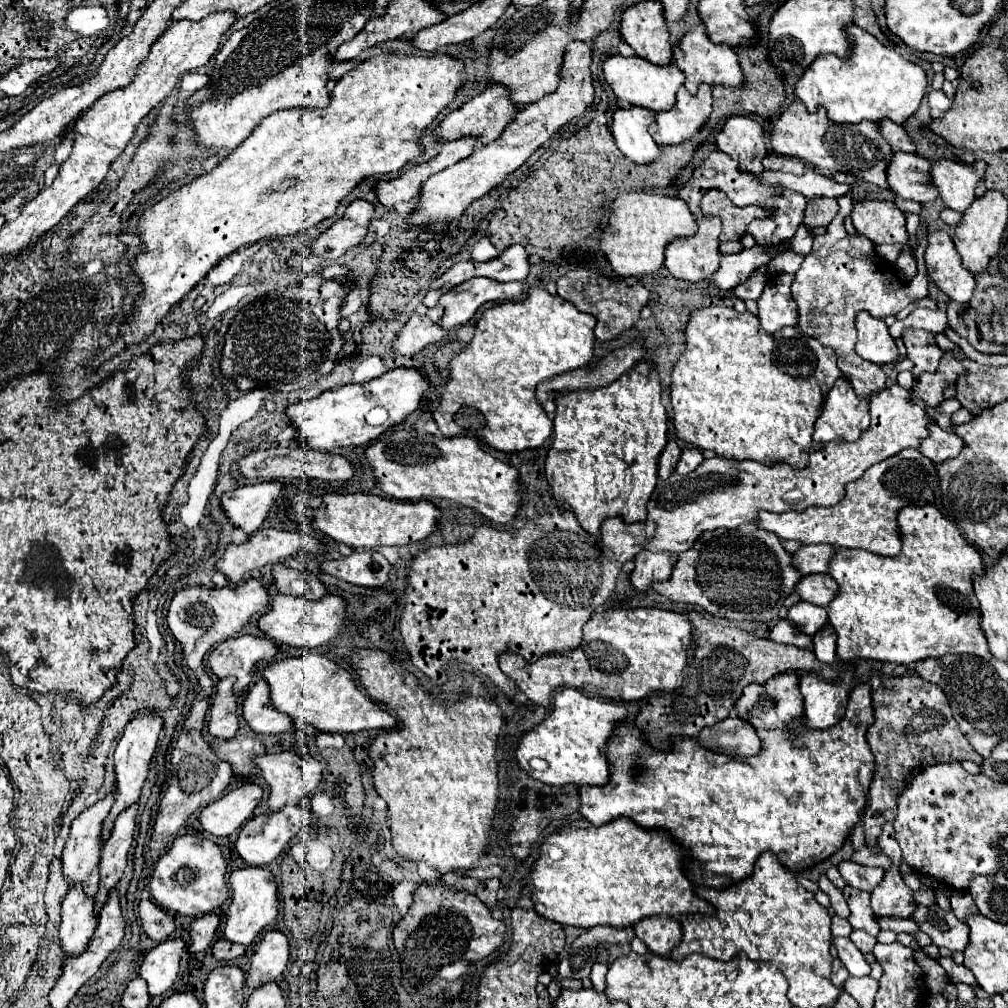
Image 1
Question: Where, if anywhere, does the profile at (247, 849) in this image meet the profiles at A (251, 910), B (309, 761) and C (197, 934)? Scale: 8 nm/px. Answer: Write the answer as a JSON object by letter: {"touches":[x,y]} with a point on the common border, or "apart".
{"A":{"touches":[256,866]},"B":{"touches":[283,806]},"C":"apart"}

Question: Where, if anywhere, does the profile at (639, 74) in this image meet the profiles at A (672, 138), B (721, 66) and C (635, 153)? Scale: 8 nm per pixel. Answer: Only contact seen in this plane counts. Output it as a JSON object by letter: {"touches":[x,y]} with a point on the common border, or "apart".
{"A":{"touches":[675,102]},"B":{"touches":[681,71]},"C":{"touches":[640,106]}}

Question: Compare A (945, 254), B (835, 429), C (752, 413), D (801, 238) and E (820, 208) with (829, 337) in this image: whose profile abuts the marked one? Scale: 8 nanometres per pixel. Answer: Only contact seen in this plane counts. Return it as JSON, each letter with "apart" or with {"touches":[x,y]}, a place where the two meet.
{"A":{"touches":[924,255]},"B":{"touches":[854,389]},"C":{"touches":[823,345]},"D":{"touches":[811,247]},"E":{"touches":[836,213]}}

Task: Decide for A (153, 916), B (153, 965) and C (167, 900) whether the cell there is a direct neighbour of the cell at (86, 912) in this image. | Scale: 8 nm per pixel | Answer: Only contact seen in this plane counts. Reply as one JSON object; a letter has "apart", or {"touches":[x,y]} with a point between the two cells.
{"A":"apart","B":"apart","C":"apart"}

